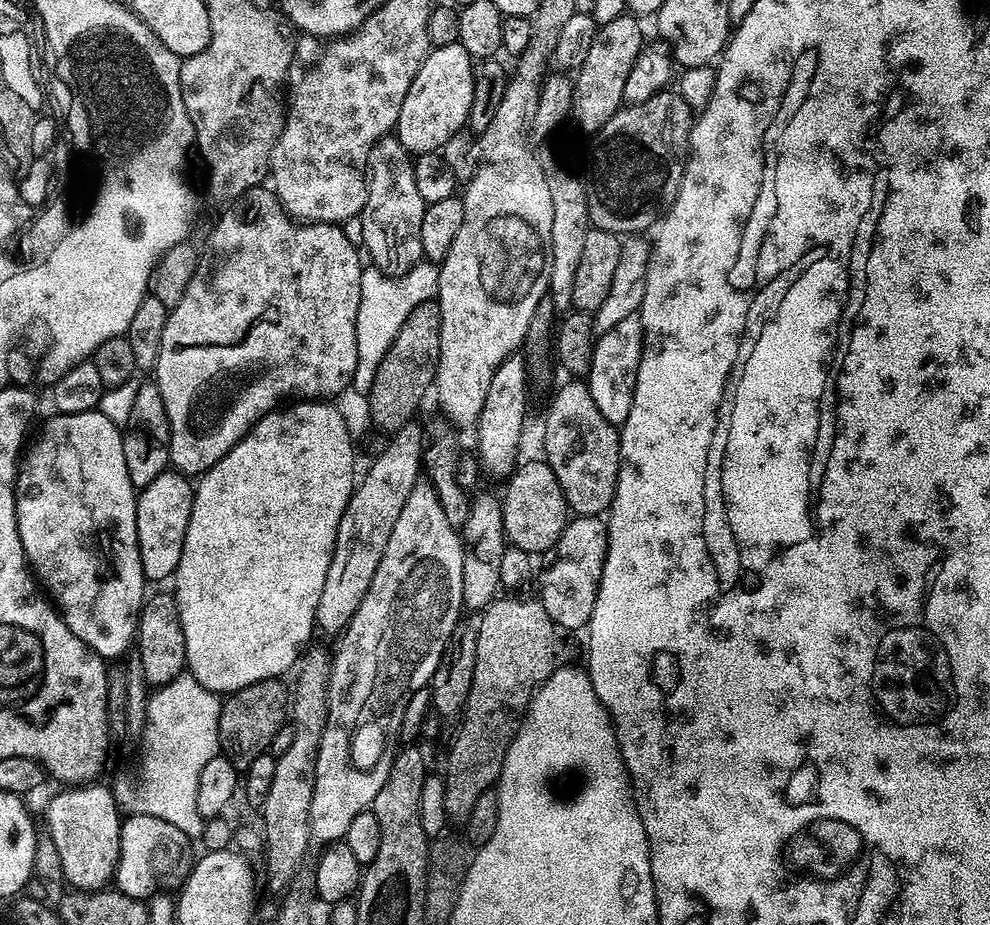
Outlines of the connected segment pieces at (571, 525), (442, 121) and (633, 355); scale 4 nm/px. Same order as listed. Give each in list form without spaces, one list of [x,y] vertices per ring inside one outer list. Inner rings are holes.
[[[576,516],[569,519],[558,542],[547,553],[548,565],[540,576],[538,599],[557,628],[583,629],[587,625],[598,598],[607,549],[607,523],[599,516]]]
[[[458,42],[429,51],[418,74],[414,74],[410,82],[410,90],[406,90],[402,114],[398,114],[394,129],[394,136],[400,139],[406,151],[411,154],[440,152],[446,142],[467,125],[474,94],[473,67],[474,58]]]
[[[639,315],[622,318],[618,326],[606,330],[606,334],[595,337],[586,383],[590,390],[590,398],[594,398],[594,406],[598,406],[598,411],[602,413],[602,418],[606,418],[606,422],[623,426],[626,414],[630,414],[630,406],[634,406],[634,386],[638,378],[643,345],[644,331]]]

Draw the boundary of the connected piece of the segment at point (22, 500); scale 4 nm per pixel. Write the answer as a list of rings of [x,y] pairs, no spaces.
[[[93,410],[84,413],[56,414],[53,420],[44,424],[40,437],[31,444],[23,453],[16,474],[16,529],[22,538],[22,550],[28,559],[31,571],[35,579],[41,585],[48,587],[47,595],[54,601],[55,607],[63,616],[66,626],[86,646],[90,646],[99,656],[111,658],[111,656],[123,657],[133,647],[136,638],[136,628],[140,625],[140,607],[146,599],[146,581],[142,570],[142,558],[138,546],[138,530],[136,529],[136,497],[138,489],[130,482],[130,474],[126,470],[126,454],[122,454],[122,442],[124,441],[121,429],[115,424],[103,410]]]

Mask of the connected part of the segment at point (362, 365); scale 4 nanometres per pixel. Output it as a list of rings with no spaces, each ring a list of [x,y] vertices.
[[[421,262],[415,264],[408,272],[389,274],[381,272],[375,266],[365,267],[362,271],[362,294],[358,302],[358,322],[356,337],[358,338],[358,366],[354,366],[352,388],[366,394],[374,382],[374,374],[378,370],[378,362],[390,350],[390,342],[402,330],[402,322],[410,318],[410,310],[422,302],[433,299],[440,287],[440,269],[435,263]]]

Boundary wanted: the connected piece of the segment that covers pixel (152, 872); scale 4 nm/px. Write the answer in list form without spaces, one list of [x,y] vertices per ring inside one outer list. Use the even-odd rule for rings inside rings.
[[[145,812],[125,815],[120,825],[120,860],[116,863],[115,891],[133,896],[135,900],[144,900],[163,889],[171,876],[179,874],[188,844],[190,838],[176,826],[170,826],[170,822],[162,822],[162,818],[147,816]]]

